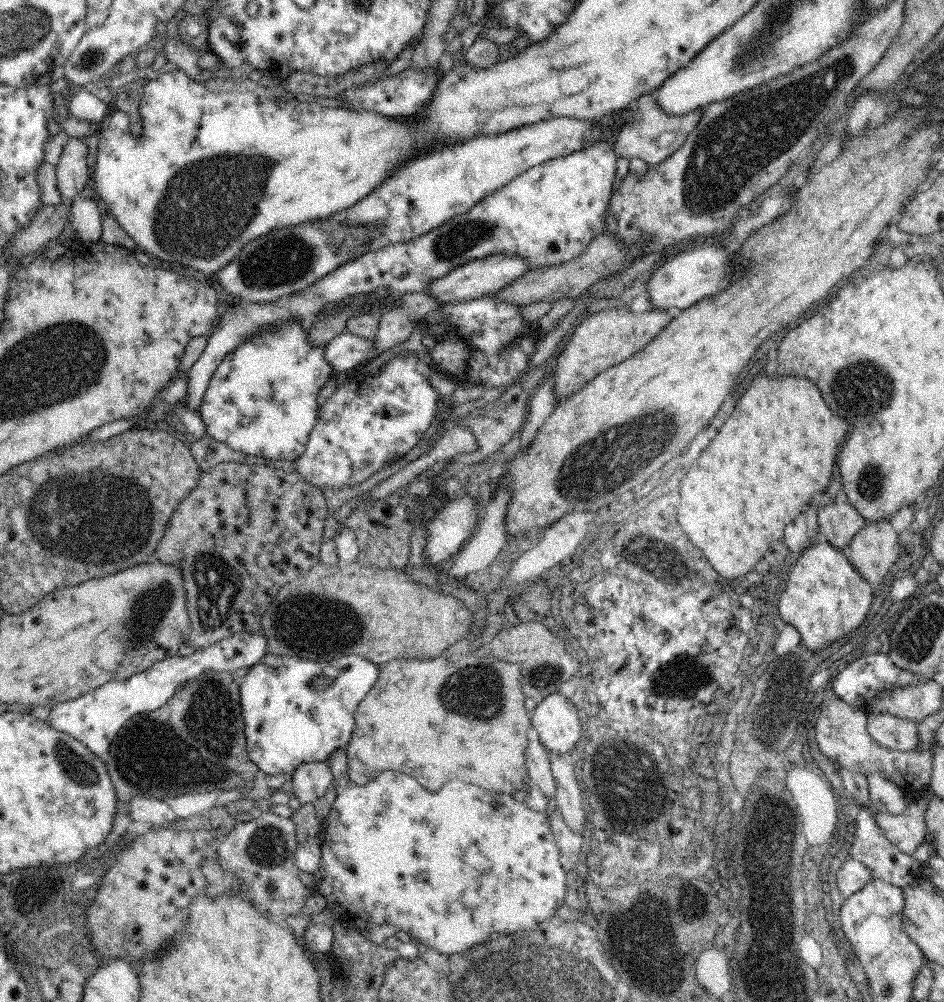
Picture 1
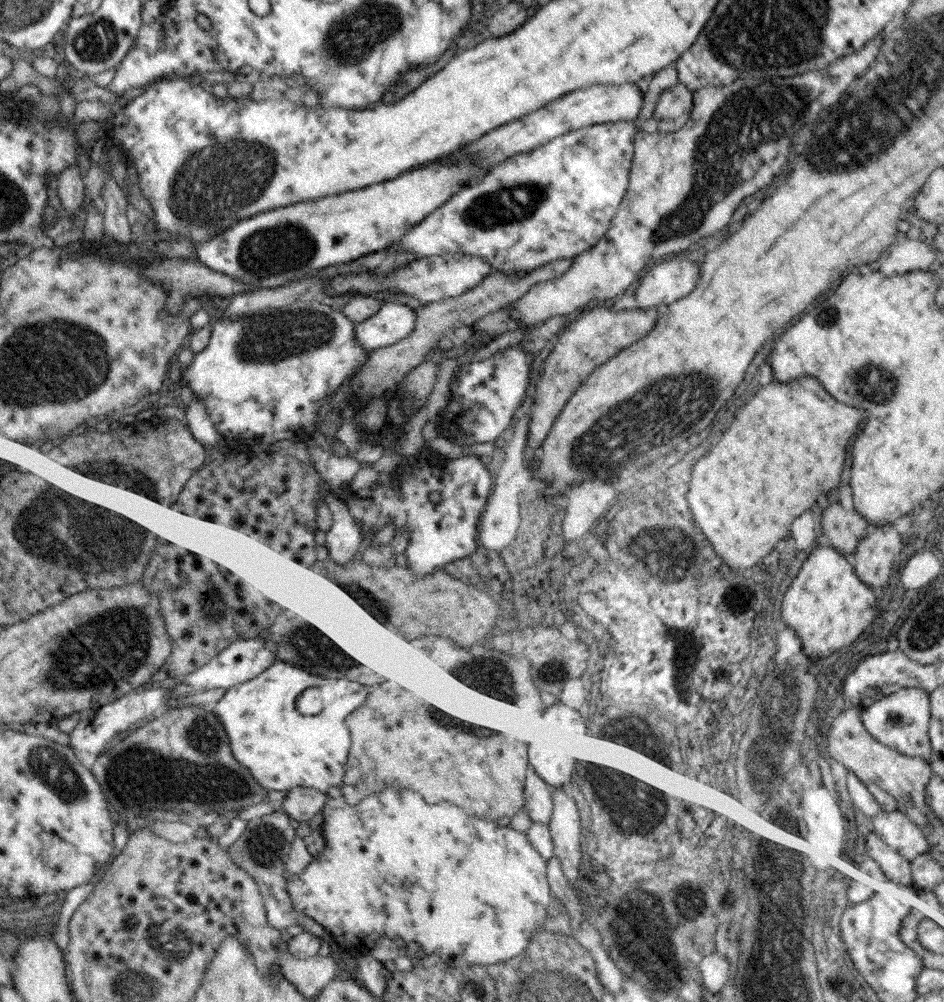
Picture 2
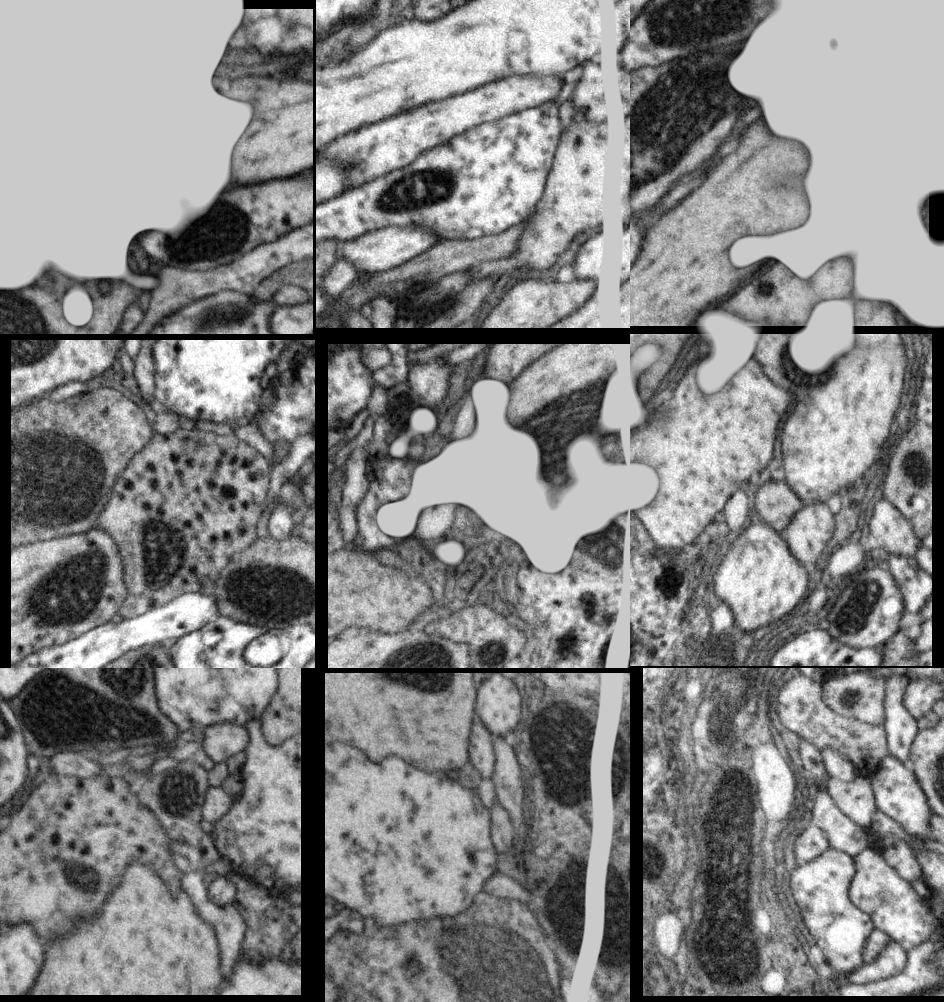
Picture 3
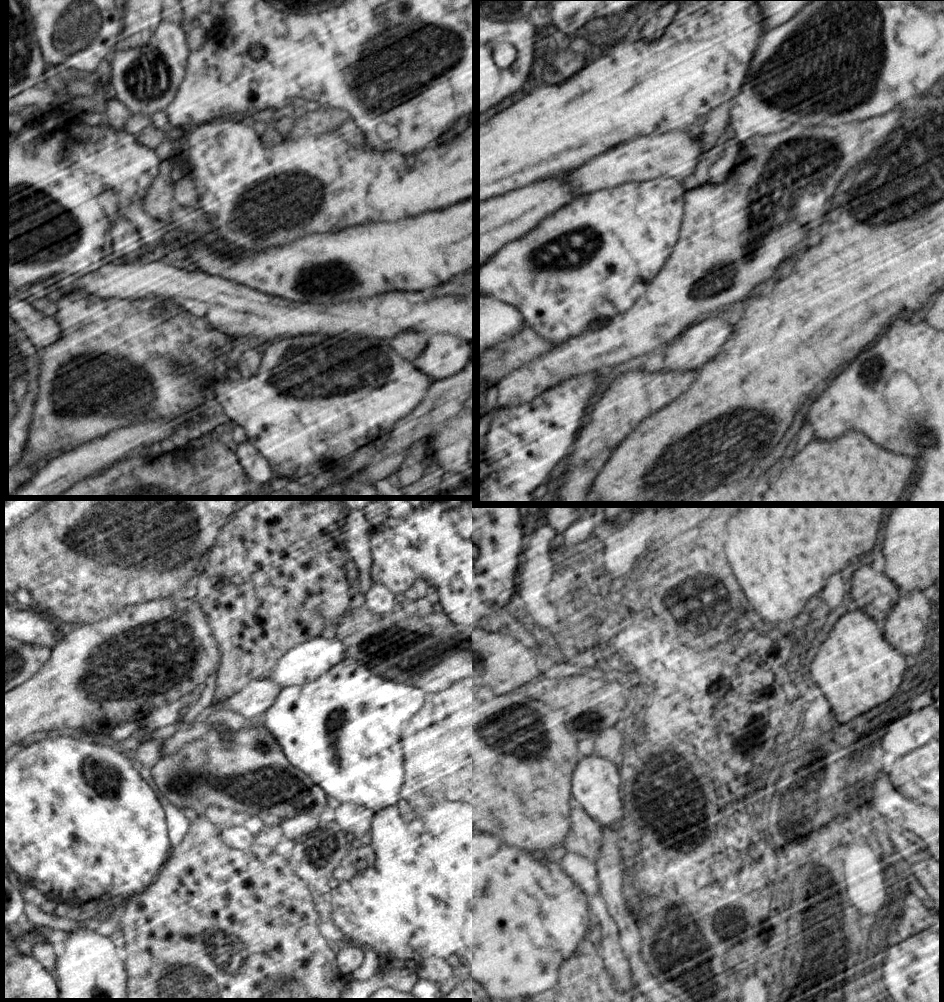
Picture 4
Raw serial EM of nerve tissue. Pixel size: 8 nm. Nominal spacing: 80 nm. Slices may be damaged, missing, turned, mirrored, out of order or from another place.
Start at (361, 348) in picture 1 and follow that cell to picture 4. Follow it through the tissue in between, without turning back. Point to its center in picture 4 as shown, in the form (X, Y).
(446, 356)

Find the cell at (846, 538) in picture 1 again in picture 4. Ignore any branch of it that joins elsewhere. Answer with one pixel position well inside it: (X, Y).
(874, 592)

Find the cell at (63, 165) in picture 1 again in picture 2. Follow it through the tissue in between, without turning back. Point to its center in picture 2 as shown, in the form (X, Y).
(71, 191)

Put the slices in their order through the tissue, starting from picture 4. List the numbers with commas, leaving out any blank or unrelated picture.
4, 2, 3, 1

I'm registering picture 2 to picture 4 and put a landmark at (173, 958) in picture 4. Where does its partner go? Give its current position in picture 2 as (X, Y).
(118, 957)

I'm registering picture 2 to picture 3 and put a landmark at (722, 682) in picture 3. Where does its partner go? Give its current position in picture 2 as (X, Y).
(767, 707)

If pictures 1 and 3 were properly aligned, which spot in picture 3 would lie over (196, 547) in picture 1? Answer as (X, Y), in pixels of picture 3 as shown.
(143, 511)

